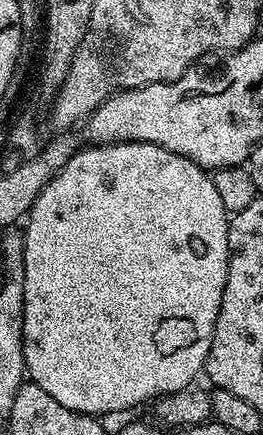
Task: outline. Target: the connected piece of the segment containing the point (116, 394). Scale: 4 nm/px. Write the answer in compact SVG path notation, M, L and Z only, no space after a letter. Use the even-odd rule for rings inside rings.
M104 143L102 145L87 145L76 151L75 156L58 171L45 185L45 189L35 198L35 204L31 206L29 214L26 216L25 230L23 231L23 244L25 245L25 301L23 302L23 365L30 382L41 385L53 401L61 401L65 409L73 409L77 413L104 417L111 415L114 411L127 411L130 407L139 407L142 403L150 404L156 399L162 399L164 395L172 395L178 391L188 390L191 383L204 370L207 354L213 341L213 329L217 325L217 313L221 309L221 297L225 293L225 281L227 280L227 225L229 216L225 205L221 205L221 197L217 194L217 189L213 189L211 175L204 168L199 167L193 161L181 157L177 153L169 153L169 149L161 149L156 143Z

